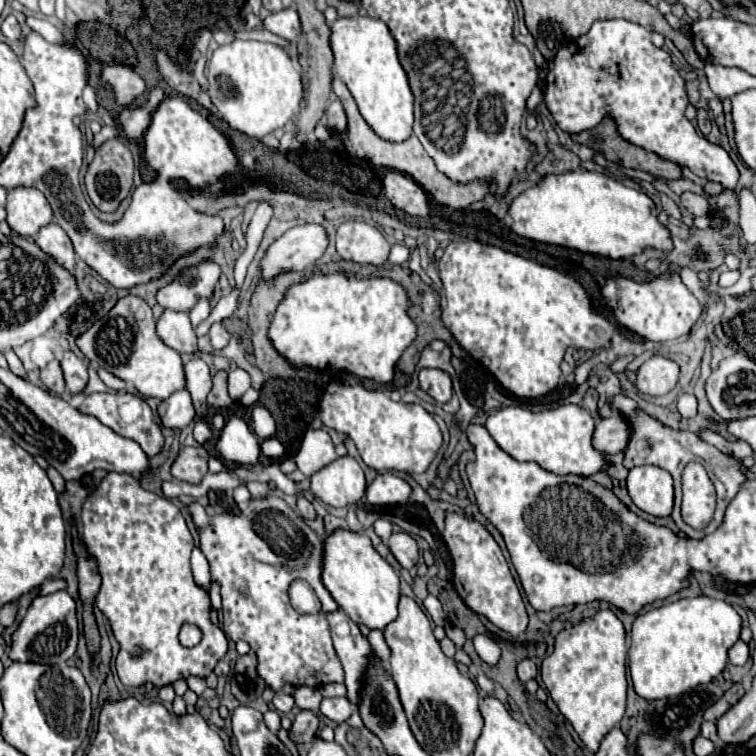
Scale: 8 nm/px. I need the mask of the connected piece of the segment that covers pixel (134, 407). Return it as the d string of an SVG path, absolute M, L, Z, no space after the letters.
M96 392L96 394L88 394L84 398L84 402L78 408L82 414L94 416L98 418L102 424L110 424L110 428L120 434L126 436L134 442L140 444L140 448L144 450L144 454L148 458L154 458L156 454L162 452L164 448L164 434L160 424L154 420L154 412L148 406L146 400L142 400L142 396L138 394L130 394L130 392Z

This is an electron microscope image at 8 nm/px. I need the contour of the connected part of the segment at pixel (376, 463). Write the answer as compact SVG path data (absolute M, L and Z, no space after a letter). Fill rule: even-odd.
M330 382L320 400L320 418L328 428L348 434L364 464L380 472L424 472L442 446L436 420L420 404L392 402L382 390L366 390L362 384L346 386Z

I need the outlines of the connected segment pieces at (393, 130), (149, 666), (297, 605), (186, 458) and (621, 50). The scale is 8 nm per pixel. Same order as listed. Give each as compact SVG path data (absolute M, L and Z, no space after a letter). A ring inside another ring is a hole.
M350 16L350 18L338 18L330 26L330 30L332 30L330 42L334 52L334 74L340 76L342 82L352 92L364 120L384 140L392 140L392 142L406 140L412 134L412 124L414 124L414 94L408 84L408 74L398 58L396 40L392 38L388 26L382 20L374 20L370 16Z
M110 472L88 496L82 510L82 544L98 566L102 578L96 594L96 606L106 614L114 638L120 642L116 670L124 686L140 686L152 682L154 686L168 686L178 678L200 676L206 678L216 662L224 658L228 640L224 632L210 622L210 596L194 582L190 570L190 552L194 548L192 534L180 510L166 498L144 490L138 480L128 474ZM184 622L196 624L202 630L202 642L194 648L184 648L178 642L178 630Z
M296 579L290 584L288 595L292 607L300 614L317 614L321 608L314 591L302 579Z
M182 448L172 464L172 476L180 482L200 484L208 472L208 452L204 448Z
M620 18L594 22L594 26L590 28L588 34L584 34L582 38L576 38L570 46L562 48L556 54L556 60L552 62L552 68L546 78L546 94L544 96L546 96L544 100L550 108L556 124L564 132L580 134L584 130L598 126L606 114L612 114L618 124L620 136L626 138L628 142L642 146L644 150L656 152L658 156L672 160L680 166L688 166L696 176L718 182L728 190L734 190L738 184L740 172L738 172L734 160L728 156L728 152L720 144L708 142L686 120L684 110L688 106L688 96L686 96L684 78L672 66L668 52L664 52L662 48L656 48L650 42L650 32L636 22L628 22L628 20L620 20Z

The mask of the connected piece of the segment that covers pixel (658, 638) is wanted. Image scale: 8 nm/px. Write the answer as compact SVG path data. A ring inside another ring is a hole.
M708 596L680 598L640 614L630 632L630 672L636 694L658 700L712 682L728 664L728 650L740 640L740 630L740 614L728 602Z

